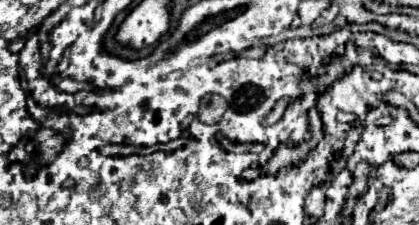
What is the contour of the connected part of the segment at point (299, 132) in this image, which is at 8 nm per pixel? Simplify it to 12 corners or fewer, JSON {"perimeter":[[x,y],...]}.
{"perimeter":[[291,101],[282,118],[265,128],[265,147],[310,138],[309,101]]}

